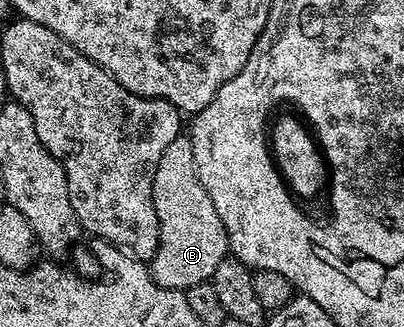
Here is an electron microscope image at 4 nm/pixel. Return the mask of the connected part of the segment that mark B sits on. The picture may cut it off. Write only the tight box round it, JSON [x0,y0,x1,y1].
[150,133,229,291]

